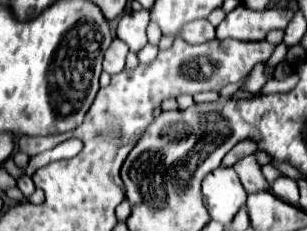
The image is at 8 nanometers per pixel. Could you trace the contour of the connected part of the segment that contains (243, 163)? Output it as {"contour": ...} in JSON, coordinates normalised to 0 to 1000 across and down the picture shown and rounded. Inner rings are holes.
{"contour":[[[805,671],[798,688],[772,697],[759,732],[779,758],[779,775],[785,775],[805,835],[837,835],[837,827],[870,827],[876,818],[876,792],[863,784],[863,766],[850,749],[850,723],[831,697],[824,671]]]}

